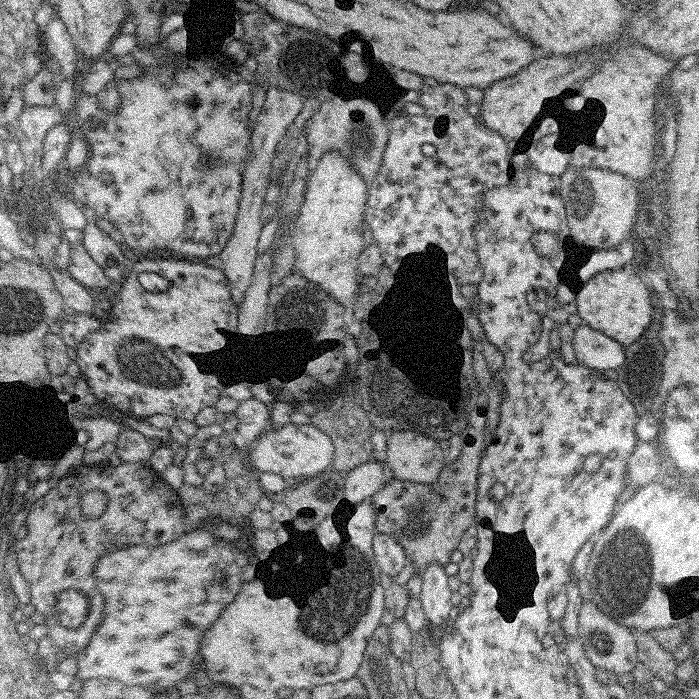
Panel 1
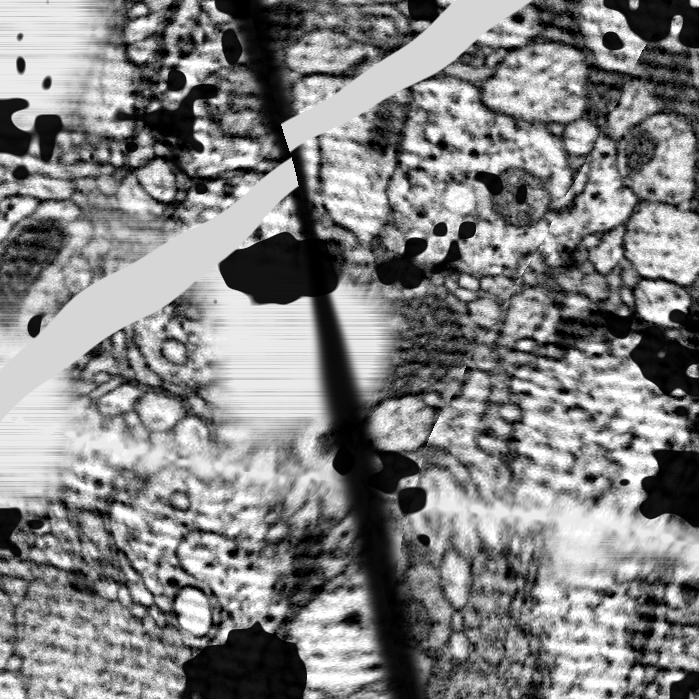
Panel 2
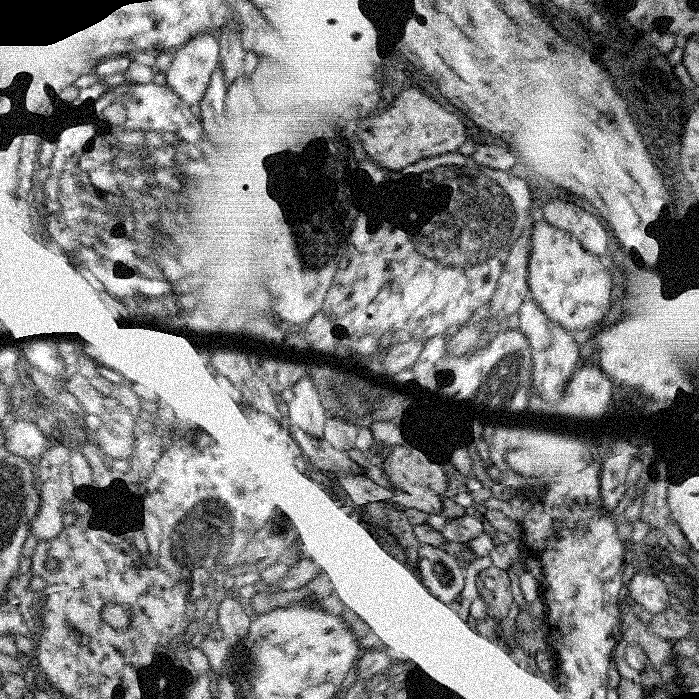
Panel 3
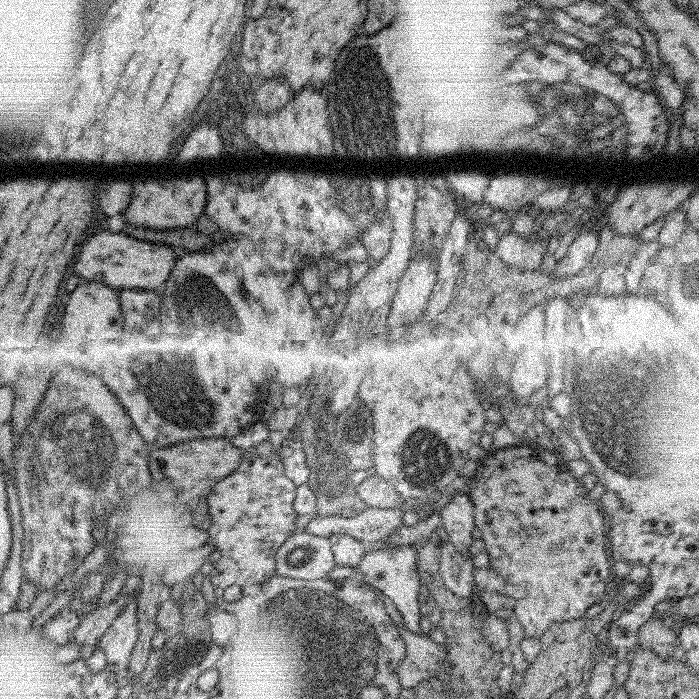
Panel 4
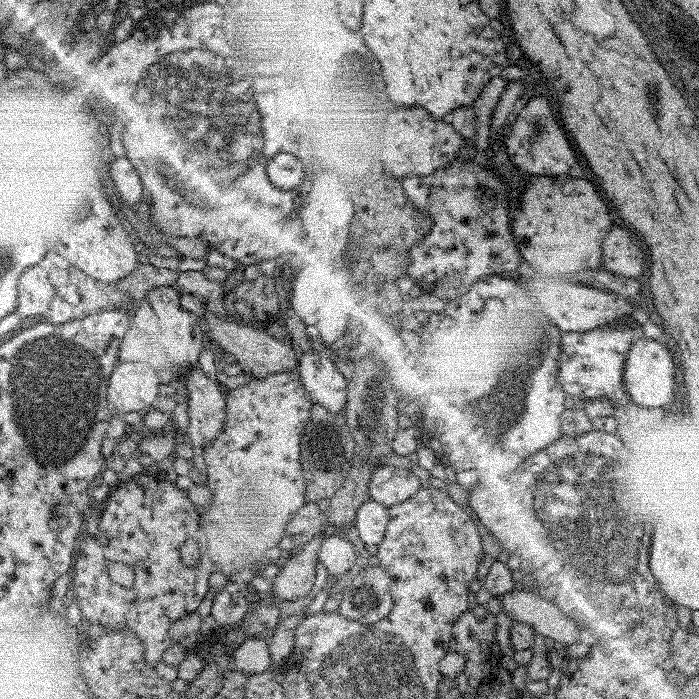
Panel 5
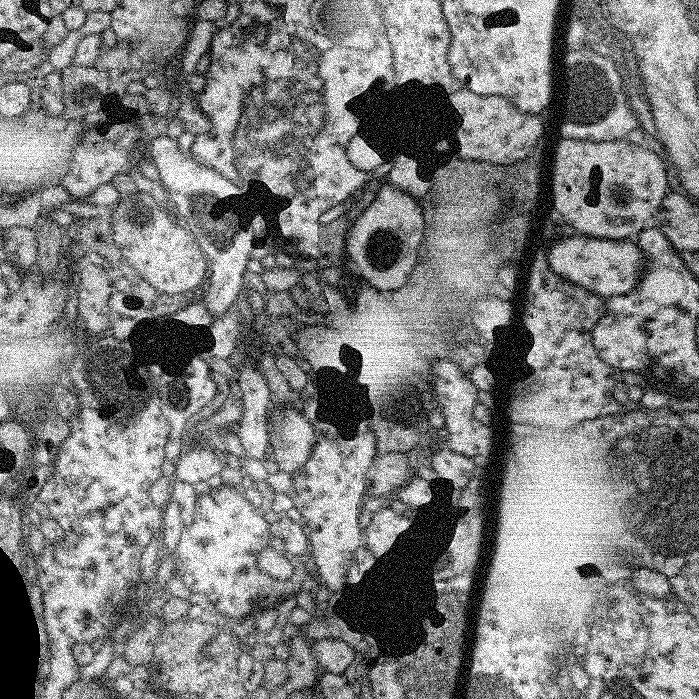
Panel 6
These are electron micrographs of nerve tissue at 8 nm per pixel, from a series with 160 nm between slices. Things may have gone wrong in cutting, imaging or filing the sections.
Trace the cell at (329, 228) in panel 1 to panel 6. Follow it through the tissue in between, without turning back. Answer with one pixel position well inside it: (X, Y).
(421, 40)

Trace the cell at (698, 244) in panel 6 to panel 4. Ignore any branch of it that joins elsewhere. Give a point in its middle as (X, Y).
(115, 189)

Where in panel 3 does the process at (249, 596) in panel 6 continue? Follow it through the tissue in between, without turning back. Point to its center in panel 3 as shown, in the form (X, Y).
(100, 669)

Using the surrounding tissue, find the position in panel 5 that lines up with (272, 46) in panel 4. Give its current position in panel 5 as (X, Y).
(461, 59)

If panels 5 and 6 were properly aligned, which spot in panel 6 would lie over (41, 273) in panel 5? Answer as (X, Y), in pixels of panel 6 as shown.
(101, 277)

